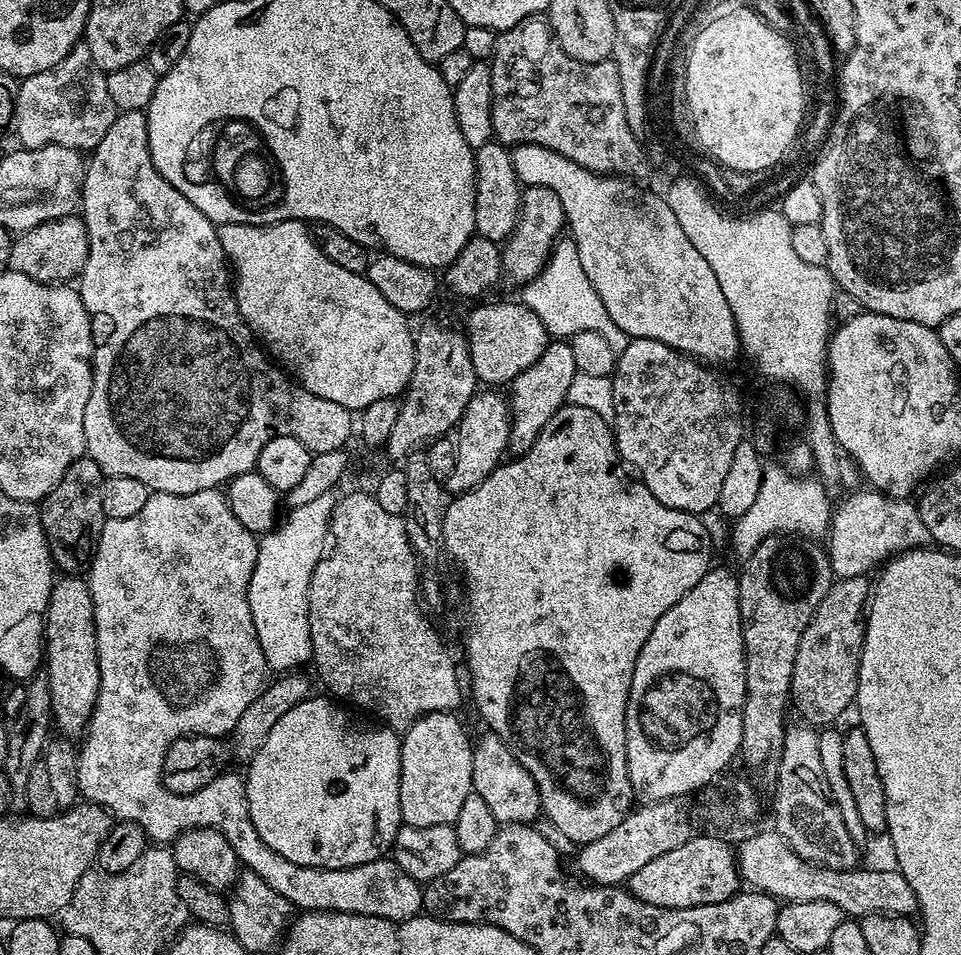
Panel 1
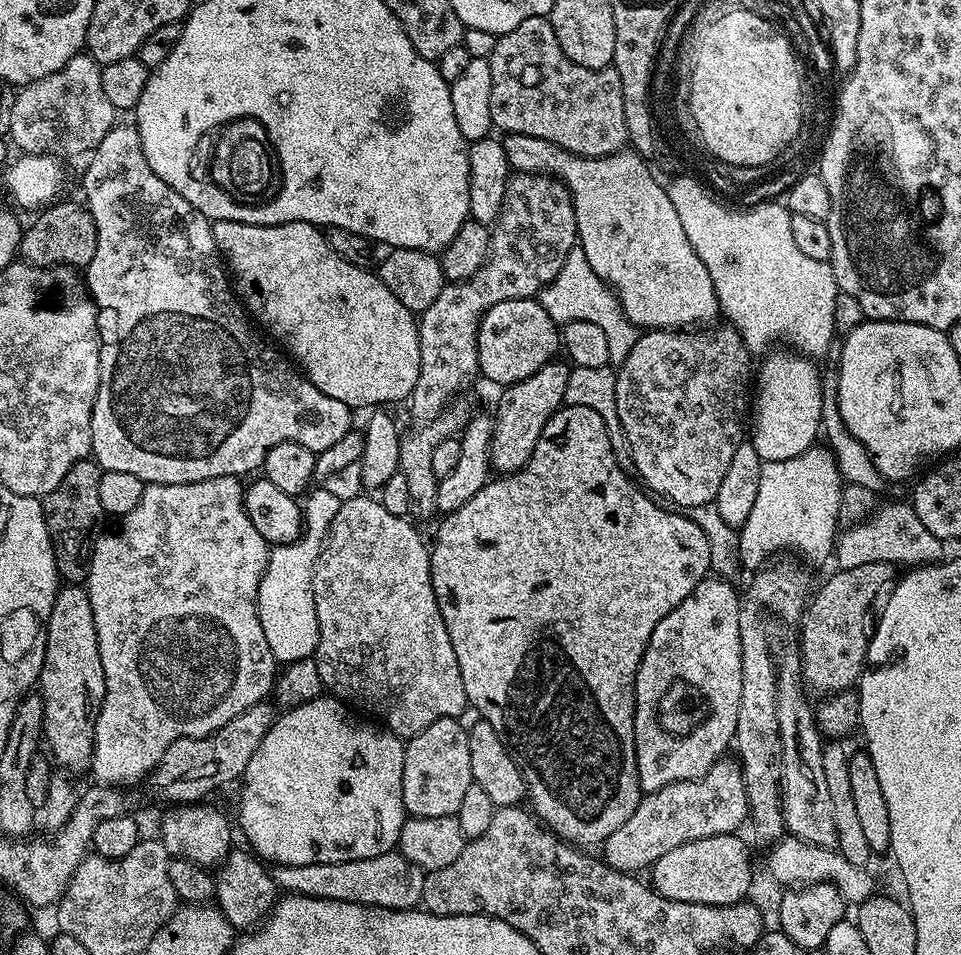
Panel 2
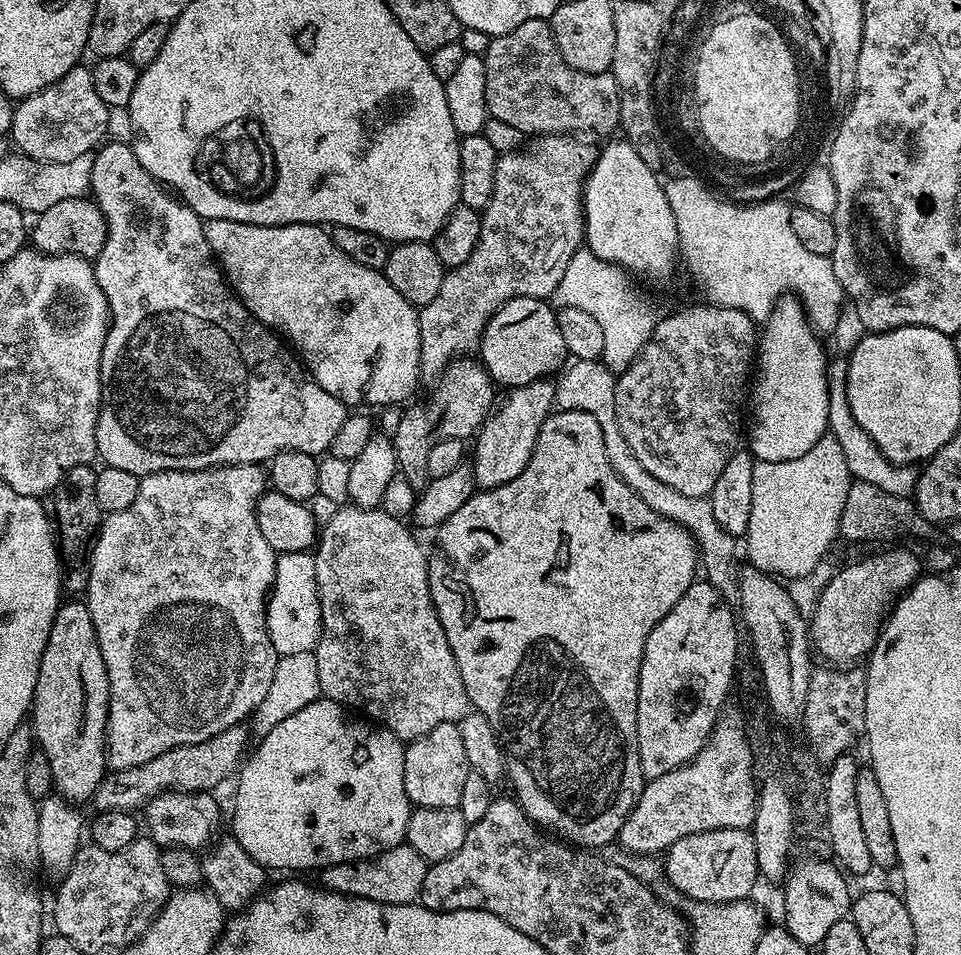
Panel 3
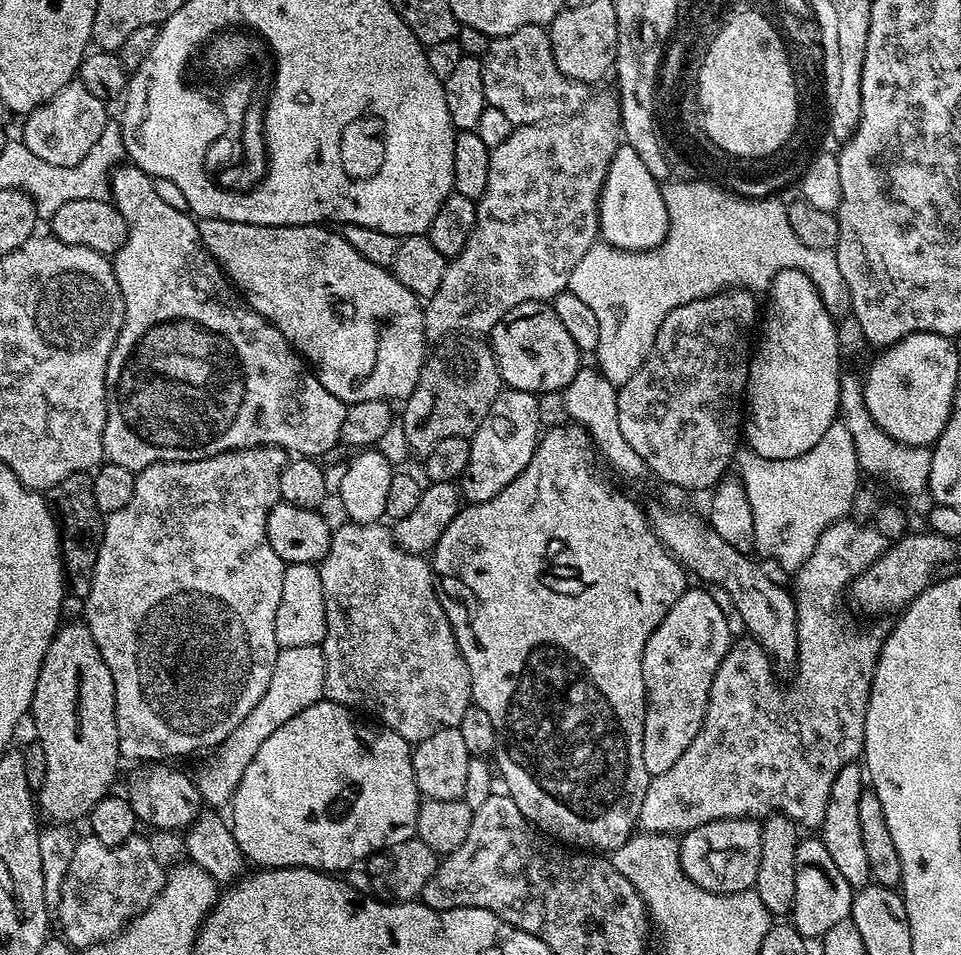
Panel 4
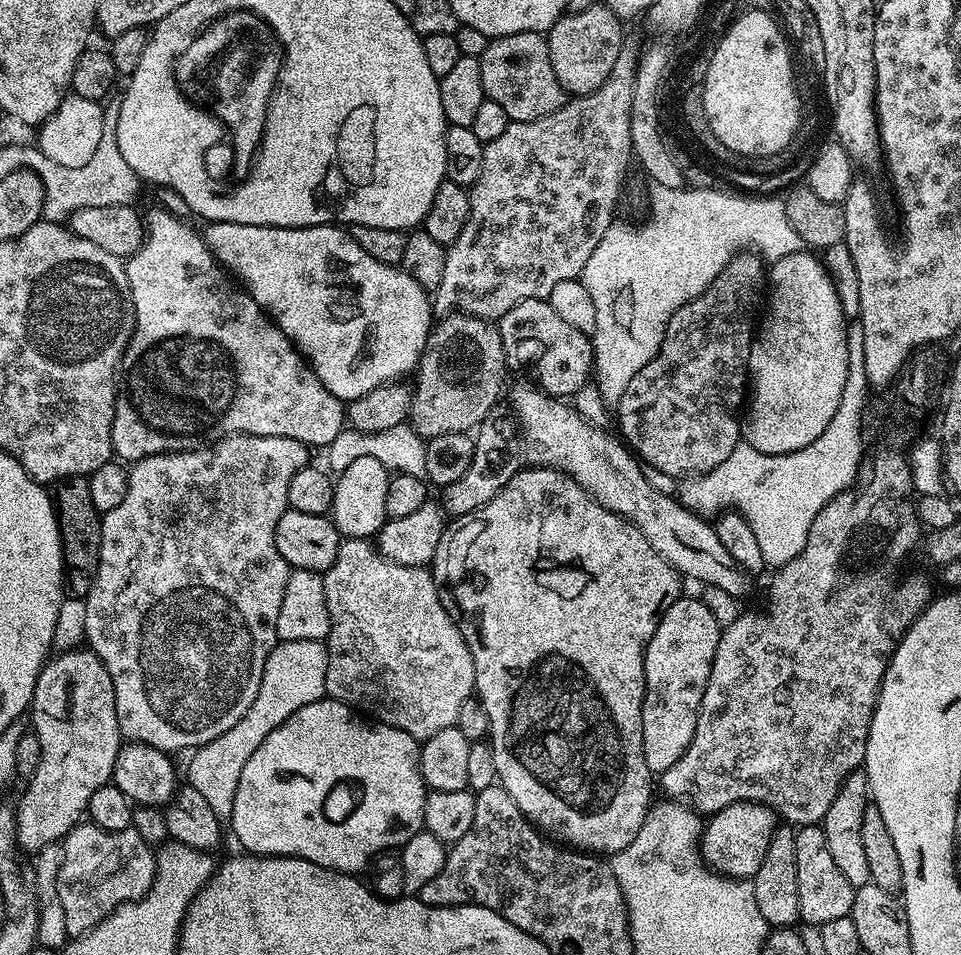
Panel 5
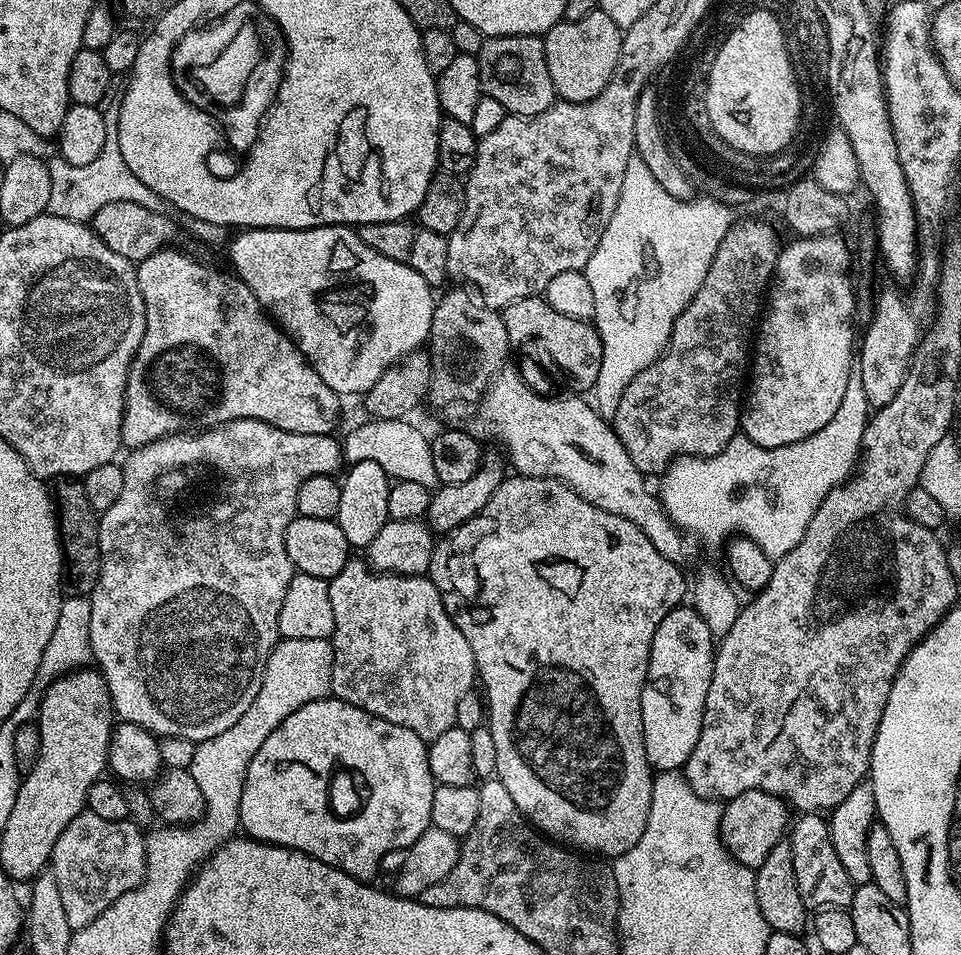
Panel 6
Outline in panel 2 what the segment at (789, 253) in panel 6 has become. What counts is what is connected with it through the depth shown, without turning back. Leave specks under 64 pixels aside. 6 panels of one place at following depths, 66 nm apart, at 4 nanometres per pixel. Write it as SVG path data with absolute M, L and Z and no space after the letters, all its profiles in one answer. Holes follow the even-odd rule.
M792 350L787 351L773 351L763 361L765 364L761 368L759 365L758 371L754 376L754 408L756 404L756 417L753 420L751 417L750 420L750 443L754 446L754 450L758 450L758 458L761 462L786 462L790 458L801 456L806 449L813 447L817 443L816 435L822 432L820 422L822 418L821 373L818 368L815 368L814 365L816 364L808 356L797 354Z

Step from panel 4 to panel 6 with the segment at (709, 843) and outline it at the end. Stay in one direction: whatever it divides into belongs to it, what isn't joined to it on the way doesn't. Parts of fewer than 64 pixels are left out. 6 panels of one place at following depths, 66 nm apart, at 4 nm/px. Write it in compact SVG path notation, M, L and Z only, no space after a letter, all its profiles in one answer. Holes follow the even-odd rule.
M746 790L746 794L738 794L723 805L720 814L720 841L724 844L725 850L732 855L733 860L755 870L762 866L762 862L766 862L766 854L770 854L770 850L774 850L774 846L778 846L778 842L785 839L790 828L788 815L790 809L780 797L762 790Z

